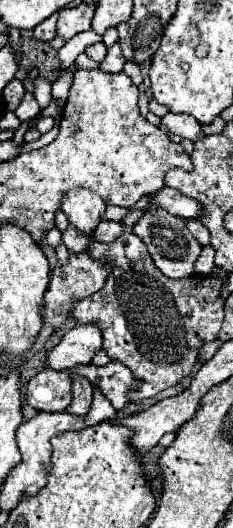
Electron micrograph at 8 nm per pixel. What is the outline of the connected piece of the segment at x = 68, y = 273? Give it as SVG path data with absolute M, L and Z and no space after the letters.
M87 252L79 254L79 256L69 256L69 262L65 266L57 266L51 272L51 282L49 282L49 290L45 292L45 308L43 308L43 322L51 324L51 326L59 326L65 322L65 318L69 316L71 308L73 308L73 300L77 298L85 298L95 294L97 290L103 288L105 278L109 274L107 266L101 266L101 262L95 262L87 256Z

